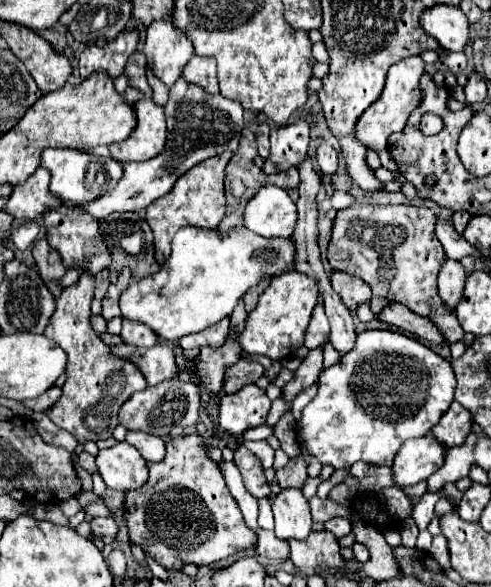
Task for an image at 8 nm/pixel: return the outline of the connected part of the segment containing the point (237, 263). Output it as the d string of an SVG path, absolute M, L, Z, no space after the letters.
M183 227L173 237L173 251L163 267L139 283L131 283L119 297L119 309L123 319L141 321L161 339L173 343L183 335L197 333L221 321L221 317L229 317L247 289L265 277L289 271L293 255L293 239L267 239L243 227L225 233L217 229Z

